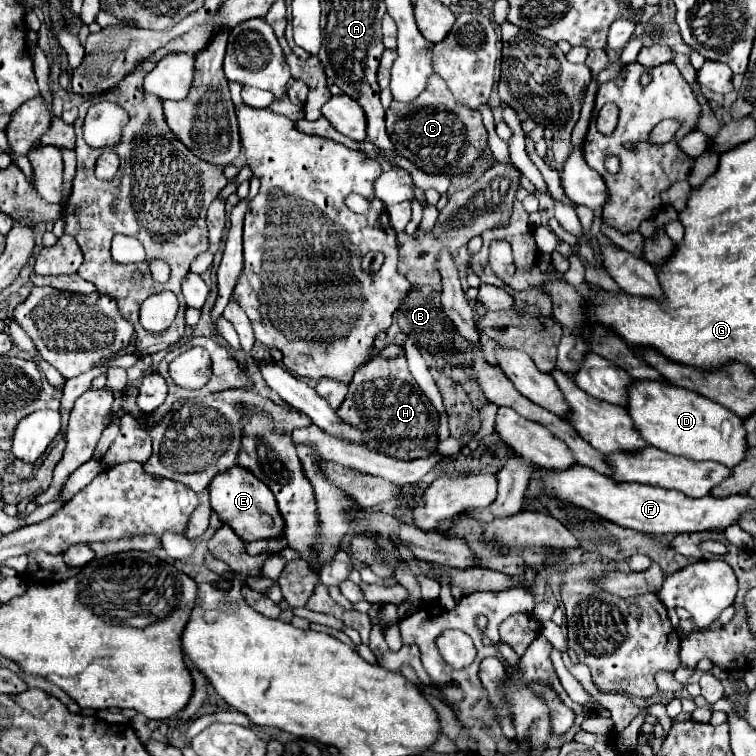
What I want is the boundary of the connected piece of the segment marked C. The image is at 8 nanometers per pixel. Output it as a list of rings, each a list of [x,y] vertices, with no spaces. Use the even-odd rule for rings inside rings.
[[[432,74],[428,80],[426,90],[410,104],[392,104],[390,110],[386,110],[386,128],[388,128],[388,136],[394,144],[394,148],[408,160],[412,160],[420,170],[428,172],[428,174],[464,174],[468,172],[468,168],[474,164],[474,160],[482,154],[488,134],[486,128],[482,124],[482,114],[478,110],[468,110],[464,106],[460,106],[452,92],[448,90],[446,82],[438,76]]]

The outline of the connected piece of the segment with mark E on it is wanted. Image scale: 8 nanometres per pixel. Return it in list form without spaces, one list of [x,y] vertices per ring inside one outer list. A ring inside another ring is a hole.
[[[234,466],[210,482],[210,504],[220,522],[228,524],[244,542],[284,536],[284,518],[280,518],[280,510],[276,510],[272,490],[242,466]]]

